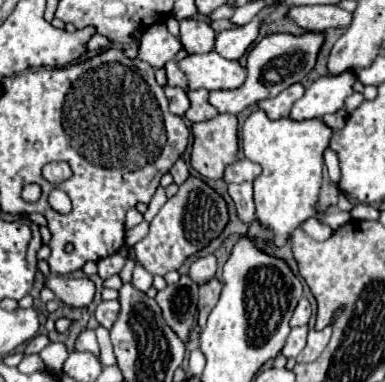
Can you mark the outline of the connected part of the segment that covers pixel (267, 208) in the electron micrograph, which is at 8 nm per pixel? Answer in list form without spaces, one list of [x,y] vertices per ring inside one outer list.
[[[255,110],[243,124],[243,154],[257,162],[263,170],[253,180],[253,198],[257,222],[273,232],[273,244],[283,246],[295,228],[305,220],[317,218],[321,224],[333,230],[341,228],[351,220],[349,214],[331,214],[315,208],[319,198],[319,186],[323,176],[323,152],[331,140],[331,128],[327,128],[319,118],[315,120],[269,120],[265,112]]]

